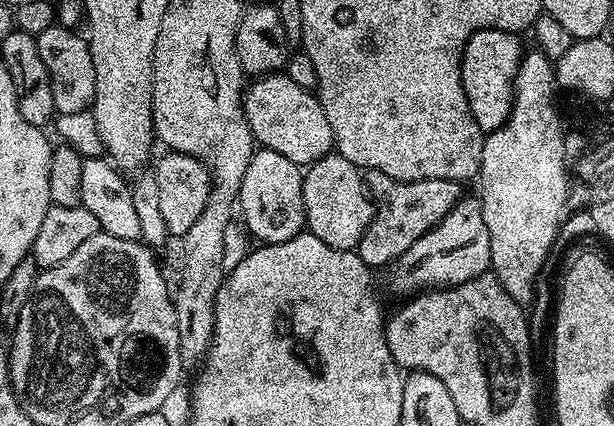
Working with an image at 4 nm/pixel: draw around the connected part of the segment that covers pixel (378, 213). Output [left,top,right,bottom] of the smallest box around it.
[355,170,462,270]

